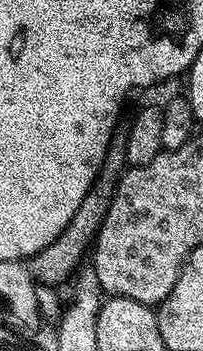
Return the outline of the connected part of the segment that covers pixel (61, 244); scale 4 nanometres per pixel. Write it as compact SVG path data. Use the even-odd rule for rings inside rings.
M117 133L112 137L112 144L108 147L104 164L100 166L100 173L97 175L95 183L86 193L86 197L82 197L82 205L78 205L78 213L74 213L74 217L70 217L70 225L66 225L64 232L49 247L32 256L30 266L40 274L42 282L65 282L64 284L67 284L75 276L81 264L85 262L86 256L93 246L96 234L100 232L106 213L110 209L112 195L116 192L116 182L120 180L120 176L126 170L125 157L126 134Z

